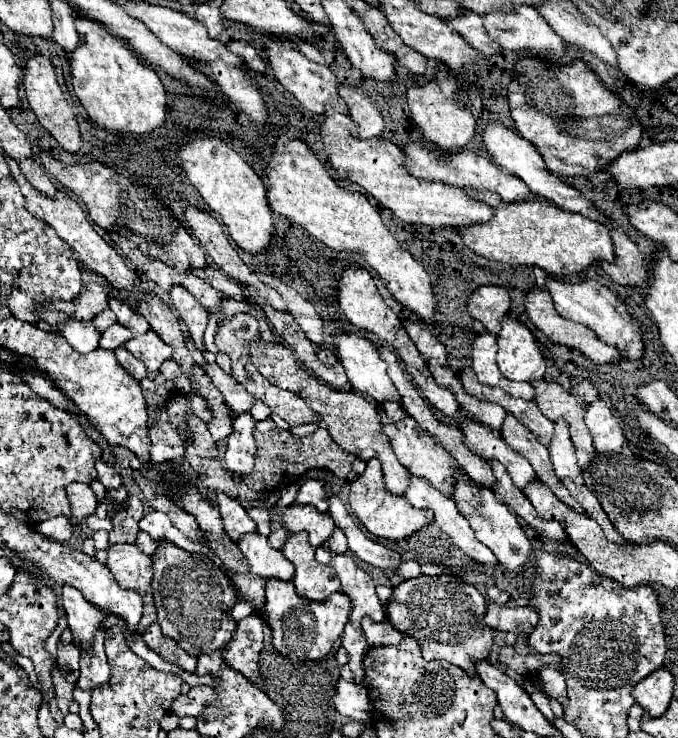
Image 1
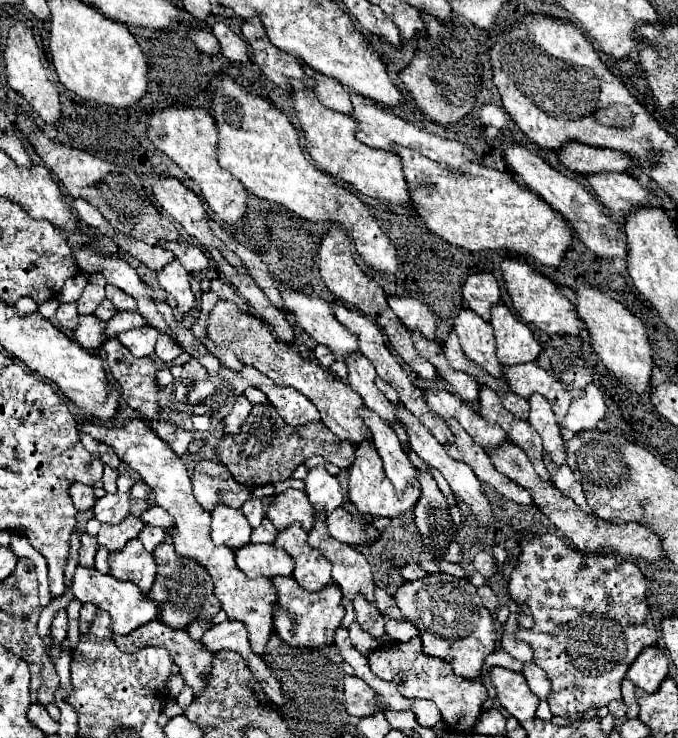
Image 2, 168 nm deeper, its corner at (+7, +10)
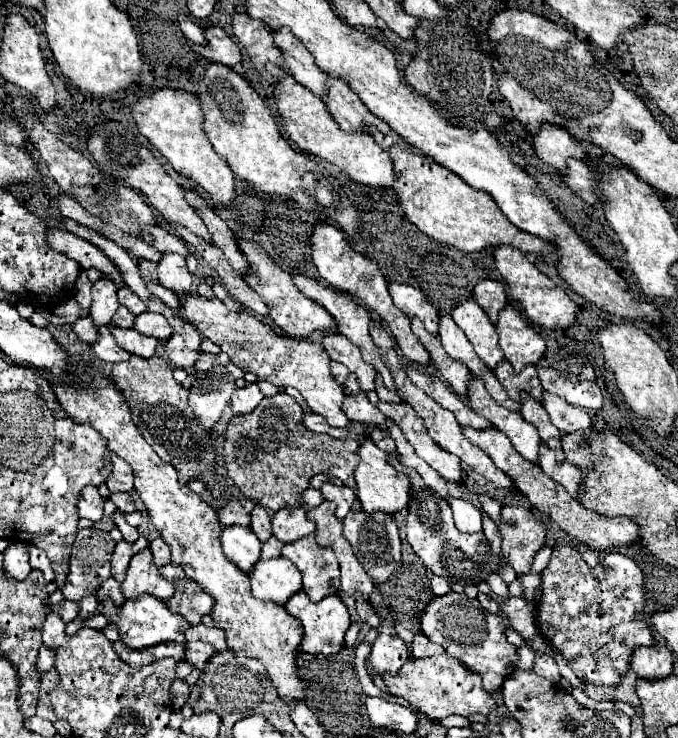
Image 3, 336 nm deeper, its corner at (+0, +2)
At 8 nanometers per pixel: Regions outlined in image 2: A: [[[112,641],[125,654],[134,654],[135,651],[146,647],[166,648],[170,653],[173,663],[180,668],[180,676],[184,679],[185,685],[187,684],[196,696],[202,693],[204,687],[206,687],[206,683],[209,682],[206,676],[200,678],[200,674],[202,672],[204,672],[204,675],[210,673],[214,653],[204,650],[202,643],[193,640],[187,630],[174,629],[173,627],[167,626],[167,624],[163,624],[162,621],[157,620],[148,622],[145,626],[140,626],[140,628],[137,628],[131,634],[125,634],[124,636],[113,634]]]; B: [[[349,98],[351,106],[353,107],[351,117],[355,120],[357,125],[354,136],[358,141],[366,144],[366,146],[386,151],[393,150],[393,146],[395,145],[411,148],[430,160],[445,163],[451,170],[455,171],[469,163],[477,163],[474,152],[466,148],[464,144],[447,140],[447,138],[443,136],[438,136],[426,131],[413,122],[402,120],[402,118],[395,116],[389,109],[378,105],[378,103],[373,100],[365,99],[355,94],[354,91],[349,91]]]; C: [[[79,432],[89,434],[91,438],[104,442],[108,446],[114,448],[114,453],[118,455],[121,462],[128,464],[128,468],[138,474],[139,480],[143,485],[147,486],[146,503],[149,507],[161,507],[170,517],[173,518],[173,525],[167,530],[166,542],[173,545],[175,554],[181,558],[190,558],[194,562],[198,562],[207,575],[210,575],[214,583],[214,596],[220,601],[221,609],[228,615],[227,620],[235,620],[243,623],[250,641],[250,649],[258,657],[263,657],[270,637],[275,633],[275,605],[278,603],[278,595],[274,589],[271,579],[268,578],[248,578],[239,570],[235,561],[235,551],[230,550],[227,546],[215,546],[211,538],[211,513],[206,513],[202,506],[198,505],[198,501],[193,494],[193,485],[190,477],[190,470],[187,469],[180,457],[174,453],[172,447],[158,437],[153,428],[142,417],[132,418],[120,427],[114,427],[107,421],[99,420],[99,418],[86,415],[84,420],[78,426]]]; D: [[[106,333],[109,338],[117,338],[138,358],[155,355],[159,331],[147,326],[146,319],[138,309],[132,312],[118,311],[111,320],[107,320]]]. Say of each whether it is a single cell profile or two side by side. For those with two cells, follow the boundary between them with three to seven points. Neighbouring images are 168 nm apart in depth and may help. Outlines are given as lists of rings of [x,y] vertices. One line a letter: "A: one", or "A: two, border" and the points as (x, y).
A: one
B: one
C: one
D: two, border (146, 326), (141, 325), (122, 330), (115, 337)

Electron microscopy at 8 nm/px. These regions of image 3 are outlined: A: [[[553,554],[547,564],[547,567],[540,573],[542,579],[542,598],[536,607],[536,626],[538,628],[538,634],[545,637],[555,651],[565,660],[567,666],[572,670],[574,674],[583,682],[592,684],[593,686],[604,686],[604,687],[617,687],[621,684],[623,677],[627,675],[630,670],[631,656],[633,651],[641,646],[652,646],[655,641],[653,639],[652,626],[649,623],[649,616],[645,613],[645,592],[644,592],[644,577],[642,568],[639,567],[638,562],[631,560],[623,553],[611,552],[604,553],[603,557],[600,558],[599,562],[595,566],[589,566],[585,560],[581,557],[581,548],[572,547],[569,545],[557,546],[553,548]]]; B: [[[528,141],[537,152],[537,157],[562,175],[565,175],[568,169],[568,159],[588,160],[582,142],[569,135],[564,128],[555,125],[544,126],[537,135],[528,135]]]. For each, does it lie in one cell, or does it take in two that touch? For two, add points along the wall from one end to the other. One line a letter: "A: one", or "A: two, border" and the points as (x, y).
A: one
B: one

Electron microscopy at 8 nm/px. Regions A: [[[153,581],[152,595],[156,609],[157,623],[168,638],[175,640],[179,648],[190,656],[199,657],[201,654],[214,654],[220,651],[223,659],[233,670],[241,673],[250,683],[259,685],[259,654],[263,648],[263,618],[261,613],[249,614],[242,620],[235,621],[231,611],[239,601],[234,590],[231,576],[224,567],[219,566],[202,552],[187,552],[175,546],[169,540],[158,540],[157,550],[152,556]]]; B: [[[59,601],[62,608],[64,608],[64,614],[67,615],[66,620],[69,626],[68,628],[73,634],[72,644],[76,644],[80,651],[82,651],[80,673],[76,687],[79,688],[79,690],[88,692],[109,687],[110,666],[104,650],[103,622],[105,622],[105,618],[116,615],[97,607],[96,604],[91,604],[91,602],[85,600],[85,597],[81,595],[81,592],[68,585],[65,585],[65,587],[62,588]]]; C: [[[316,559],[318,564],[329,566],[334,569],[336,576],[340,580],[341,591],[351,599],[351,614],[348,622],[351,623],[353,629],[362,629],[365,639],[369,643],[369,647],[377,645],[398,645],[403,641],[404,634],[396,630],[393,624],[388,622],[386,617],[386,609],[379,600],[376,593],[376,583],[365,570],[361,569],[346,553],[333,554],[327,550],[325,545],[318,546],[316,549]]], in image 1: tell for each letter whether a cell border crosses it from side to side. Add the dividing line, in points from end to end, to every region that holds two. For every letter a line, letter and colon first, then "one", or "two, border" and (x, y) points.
A: two, border (238, 621), (231, 641), (219, 650)
B: two, border (103, 631), (101, 630), (95, 636), (89, 650), (82, 651)
C: two, border (386, 618), (378, 622), (366, 616), (361, 621), (362, 628)

